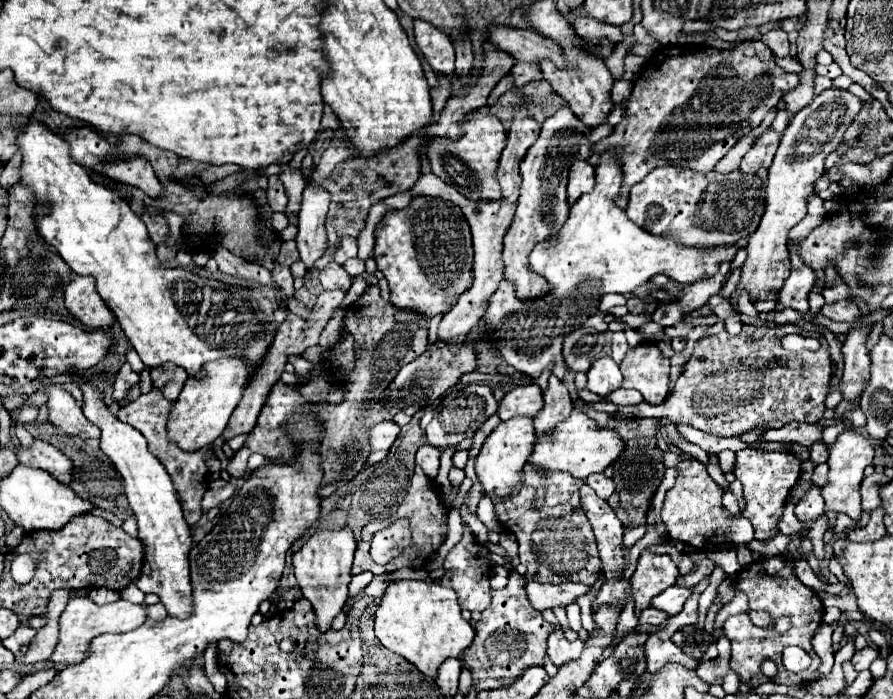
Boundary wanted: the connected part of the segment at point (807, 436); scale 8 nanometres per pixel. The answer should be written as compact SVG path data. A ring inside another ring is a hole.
M792 422L786 424L778 430L768 430L762 436L768 442L792 442L792 444L802 444L802 446L812 446L814 442L824 442L822 440L822 430L824 424L800 424L800 422Z

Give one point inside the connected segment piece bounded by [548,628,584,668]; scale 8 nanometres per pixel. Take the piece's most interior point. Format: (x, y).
(561, 651)

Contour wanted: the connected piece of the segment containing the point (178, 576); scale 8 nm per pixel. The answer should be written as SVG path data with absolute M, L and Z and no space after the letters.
M72 372L70 376L80 380L80 390L84 394L84 402L82 402L84 416L102 430L100 448L114 462L120 476L124 478L126 498L138 520L138 536L144 544L144 558L152 566L152 572L148 576L138 576L136 586L146 594L148 592L158 594L160 602L166 606L170 616L176 616L180 620L188 618L192 614L192 584L190 584L190 562L188 562L188 554L192 548L192 534L190 534L190 526L182 516L182 506L176 498L172 480L166 468L150 454L144 436L136 428L120 422L108 410L104 402L104 394L98 388L94 388L90 382L82 380L80 374L82 372Z

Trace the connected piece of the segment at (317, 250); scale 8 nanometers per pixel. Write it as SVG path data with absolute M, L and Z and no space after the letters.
M308 184L302 198L300 210L300 224L298 224L298 250L300 260L304 262L306 270L314 268L314 262L326 252L328 236L324 230L324 220L330 204L330 194L314 184Z

